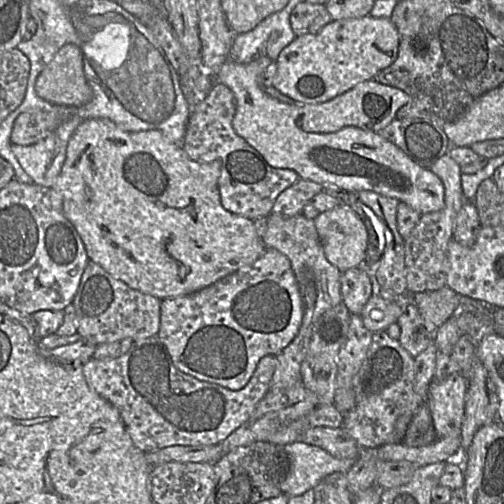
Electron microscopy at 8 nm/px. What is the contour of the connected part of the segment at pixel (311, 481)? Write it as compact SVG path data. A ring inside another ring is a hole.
M304 442L283 446L289 458L289 469L281 491L287 496L298 496L313 489L324 477L333 472L346 472L356 459L334 457L324 449Z

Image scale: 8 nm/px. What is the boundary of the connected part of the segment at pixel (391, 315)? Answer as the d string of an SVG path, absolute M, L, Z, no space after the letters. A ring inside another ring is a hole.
M374 293L359 316L365 328L374 333L385 330L390 324L395 323L404 308L401 301L383 299L378 293Z

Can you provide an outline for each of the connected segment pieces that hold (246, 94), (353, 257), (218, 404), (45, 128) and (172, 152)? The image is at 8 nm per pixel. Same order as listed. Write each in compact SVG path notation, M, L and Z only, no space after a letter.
M268 56L248 63L227 59L215 81L231 89L236 100L233 118L235 132L255 148L273 168L295 171L299 179L323 186L337 186L346 192L368 190L395 198L421 215L444 207L444 185L430 169L414 162L407 154L378 132L346 126L332 133L305 132L296 125L300 104L281 102L268 95L262 84L263 73L272 63Z
M339 203L335 208L320 213L313 221L325 257L333 266L341 272L362 266L367 231L350 207Z
M158 335L135 341L130 350L116 358L90 359L83 364L83 376L88 385L109 401L120 413L133 444L144 452L153 452L174 445L213 445L222 442L244 424L258 403L270 390L275 372L276 355L262 357L249 380L240 390L199 380L178 370Z
M54 105L20 114L13 124L10 143L29 146L47 137L63 122L71 119L78 107Z
M105 118L83 120L69 139L66 158L53 188L63 201L63 214L75 227L85 246L89 261L101 266L115 279L121 280L134 290L164 300L185 296L206 288L221 278L254 263L266 250L262 237L258 236L253 220L225 209L220 200L218 179L219 163L191 160L182 145L171 143L159 130L126 132Z

